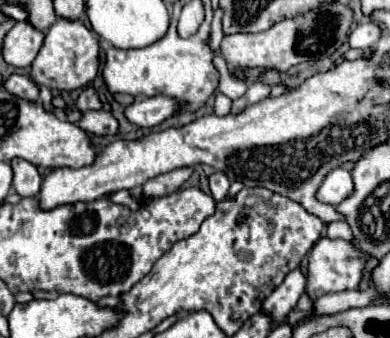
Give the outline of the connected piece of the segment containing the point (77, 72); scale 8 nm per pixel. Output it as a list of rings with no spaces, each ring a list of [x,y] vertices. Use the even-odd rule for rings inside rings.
[[[56,20],[44,36],[42,48],[34,62],[30,64],[30,78],[38,86],[46,86],[58,92],[74,92],[84,88],[98,74],[98,38],[82,22],[74,20]]]

